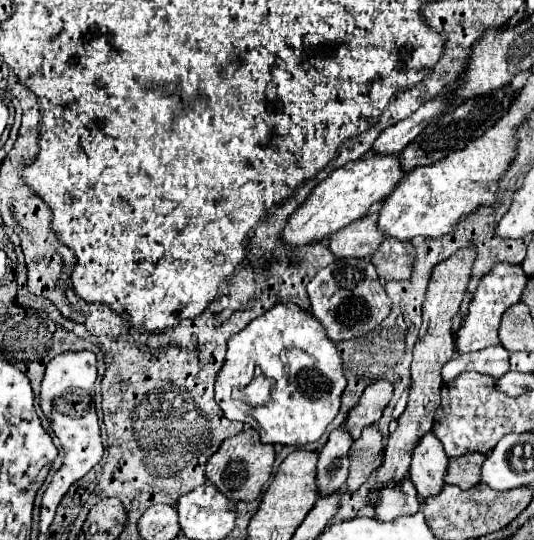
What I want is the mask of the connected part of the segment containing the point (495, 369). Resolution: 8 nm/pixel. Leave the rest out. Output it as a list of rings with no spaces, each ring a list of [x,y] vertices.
[[[495,345],[477,353],[453,355],[451,363],[443,367],[443,381],[451,383],[455,377],[459,377],[459,373],[465,371],[479,371],[483,375],[499,379],[509,371],[509,351],[503,349],[503,345]]]

